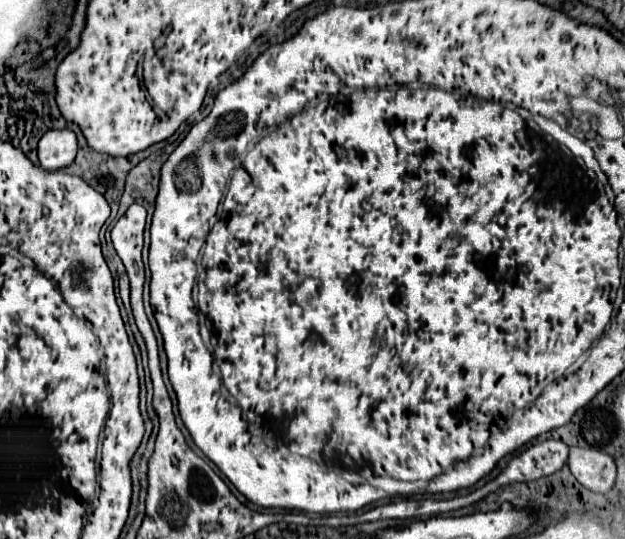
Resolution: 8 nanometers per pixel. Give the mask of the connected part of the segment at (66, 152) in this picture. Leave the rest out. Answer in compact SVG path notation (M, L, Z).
M49 130L39 140L39 162L45 170L63 170L73 164L77 154L77 138L71 130Z

